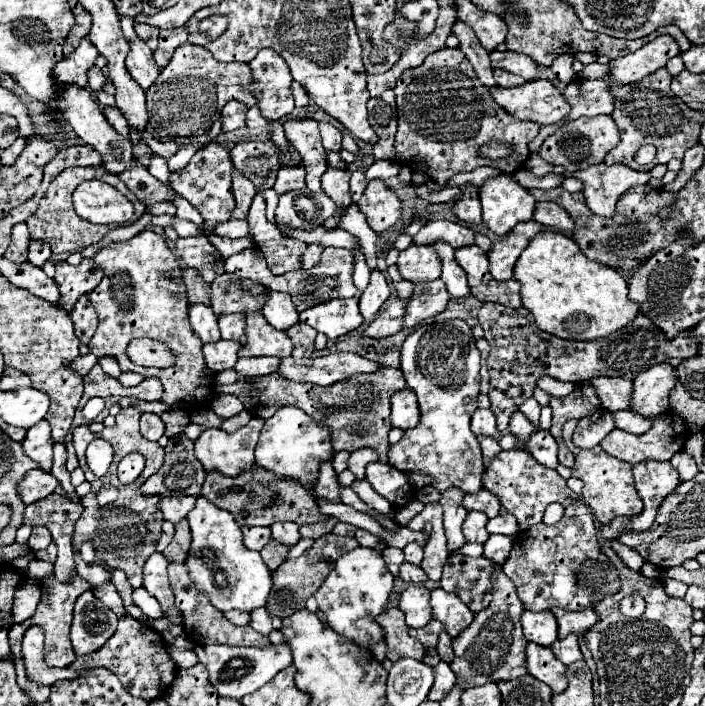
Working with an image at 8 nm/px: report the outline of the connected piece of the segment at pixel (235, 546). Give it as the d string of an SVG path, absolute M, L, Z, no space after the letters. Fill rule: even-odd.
M199 496L187 520L191 526L191 548L185 566L195 588L203 592L221 612L251 612L259 606L265 606L267 596L271 592L271 572L265 568L265 562L261 560L259 552L245 548L241 528L237 526L233 514L223 512L207 498Z

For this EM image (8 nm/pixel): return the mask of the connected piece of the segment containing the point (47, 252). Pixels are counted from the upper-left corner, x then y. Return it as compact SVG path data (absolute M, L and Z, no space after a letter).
M29 240L29 262L35 266L41 266L43 262L49 260L52 250L49 244L41 242L41 240Z

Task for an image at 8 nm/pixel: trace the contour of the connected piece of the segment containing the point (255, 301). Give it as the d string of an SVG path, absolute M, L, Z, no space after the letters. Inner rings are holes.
M221 274L211 282L211 308L217 316L223 314L249 314L249 312L259 312L265 304L267 294L261 296L249 296L247 292L241 290L239 278L235 274Z

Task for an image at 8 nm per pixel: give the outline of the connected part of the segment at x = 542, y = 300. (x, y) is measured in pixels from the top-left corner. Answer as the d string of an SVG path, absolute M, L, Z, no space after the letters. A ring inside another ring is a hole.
M543 230L521 252L513 278L521 284L523 306L535 316L543 332L571 340L603 338L639 314L639 306L627 298L627 282L609 266L589 260L577 244L555 230Z

